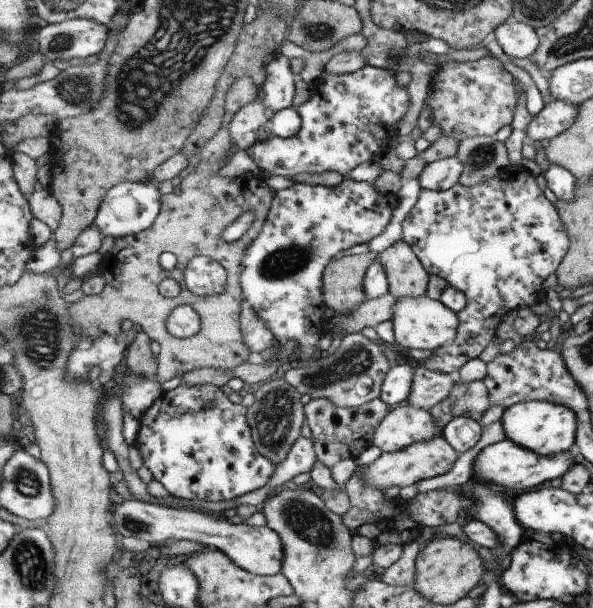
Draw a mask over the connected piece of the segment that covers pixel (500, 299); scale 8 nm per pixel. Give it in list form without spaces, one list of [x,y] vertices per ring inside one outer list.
[[[520,164],[512,165],[500,177],[488,179],[478,185],[466,187],[458,182],[446,191],[423,189],[418,203],[404,221],[403,239],[411,244],[431,274],[442,276],[468,297],[466,309],[457,313],[460,325],[456,339],[434,350],[432,357],[421,361],[426,369],[455,376],[470,359],[484,353],[506,313],[545,301],[544,281],[556,273],[560,260],[568,251],[568,235],[560,221],[556,205],[546,199],[536,176]]]

